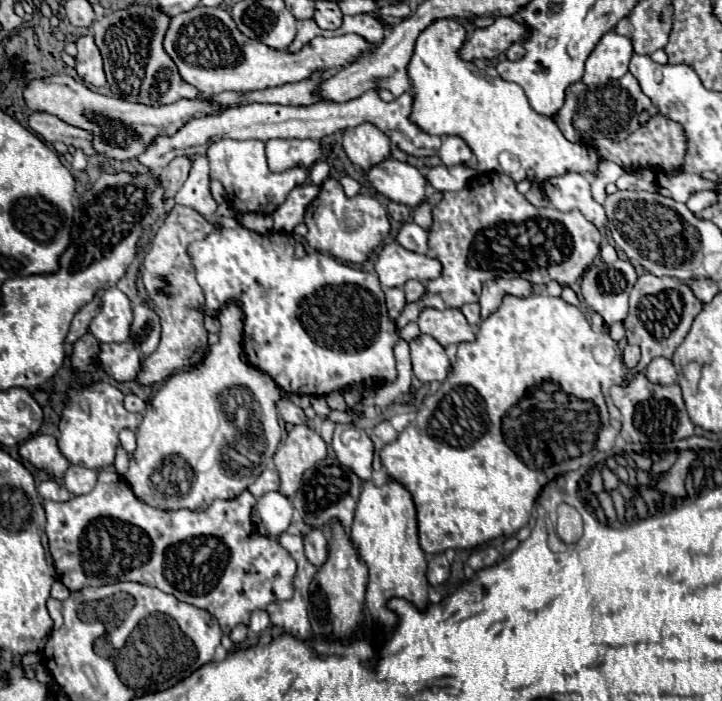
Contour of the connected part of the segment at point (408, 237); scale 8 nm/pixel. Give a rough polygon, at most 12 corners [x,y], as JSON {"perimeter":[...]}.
{"perimeter":[[403,223],[397,243],[415,253],[427,253],[427,231]]}

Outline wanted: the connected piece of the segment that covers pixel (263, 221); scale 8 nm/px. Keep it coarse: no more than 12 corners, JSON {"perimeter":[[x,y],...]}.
{"perimeter":[[239,213],[239,223],[255,233],[269,233],[273,219],[259,213]]}

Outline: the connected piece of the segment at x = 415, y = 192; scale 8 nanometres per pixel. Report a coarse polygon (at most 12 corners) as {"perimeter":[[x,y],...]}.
{"perimeter":[[385,159],[367,171],[387,199],[415,207],[427,181],[417,167]]}

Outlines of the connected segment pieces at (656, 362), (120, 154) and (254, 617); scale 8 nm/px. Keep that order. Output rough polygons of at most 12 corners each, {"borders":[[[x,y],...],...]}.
{"borders":[[[655,357],[645,369],[651,383],[671,385],[677,379],[673,363]],[[67,75],[31,81],[25,103],[135,159],[155,135],[217,113],[207,99],[143,105]],[[267,611],[251,613],[249,629],[261,633],[269,625]]]}

